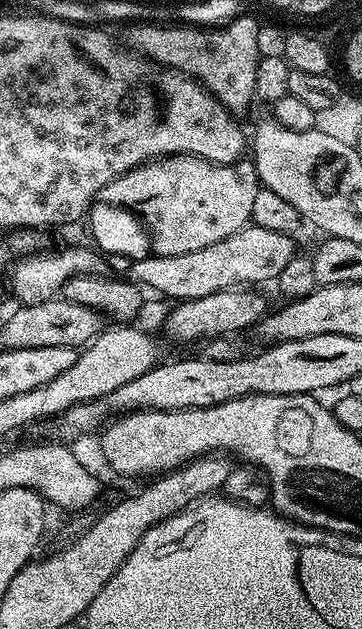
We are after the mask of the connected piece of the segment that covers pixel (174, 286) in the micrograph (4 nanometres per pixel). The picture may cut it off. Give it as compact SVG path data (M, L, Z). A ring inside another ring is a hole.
M254 224L246 226L232 236L218 241L200 251L191 251L188 254L139 257L135 259L127 274L129 281L145 289L152 288L173 300L185 300L202 298L214 292L223 291L233 286L241 285L242 280L246 282L264 282L276 276L281 277L289 262L294 258L294 246L287 233L274 231L271 228L263 228Z

